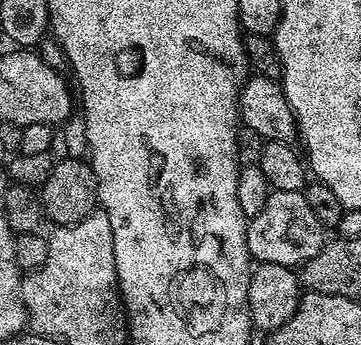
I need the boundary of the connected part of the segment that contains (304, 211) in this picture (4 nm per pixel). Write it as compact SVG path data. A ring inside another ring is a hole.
M272 190L265 208L257 212L247 224L247 251L256 263L268 262L292 268L302 267L303 263L313 260L321 252L325 241L325 227L317 220L317 212L309 204L303 190L281 192Z

